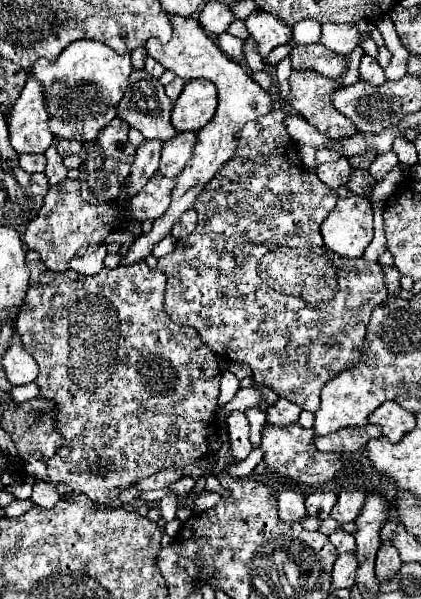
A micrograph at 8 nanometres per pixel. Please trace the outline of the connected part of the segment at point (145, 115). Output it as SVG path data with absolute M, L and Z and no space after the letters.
M135 70L129 78L129 86L125 90L123 100L117 106L117 116L121 120L125 120L129 126L137 128L145 136L145 140L167 142L179 134L171 126L171 110L173 110L173 102L165 96L163 84L155 78L151 78L149 74L145 74L145 70Z

